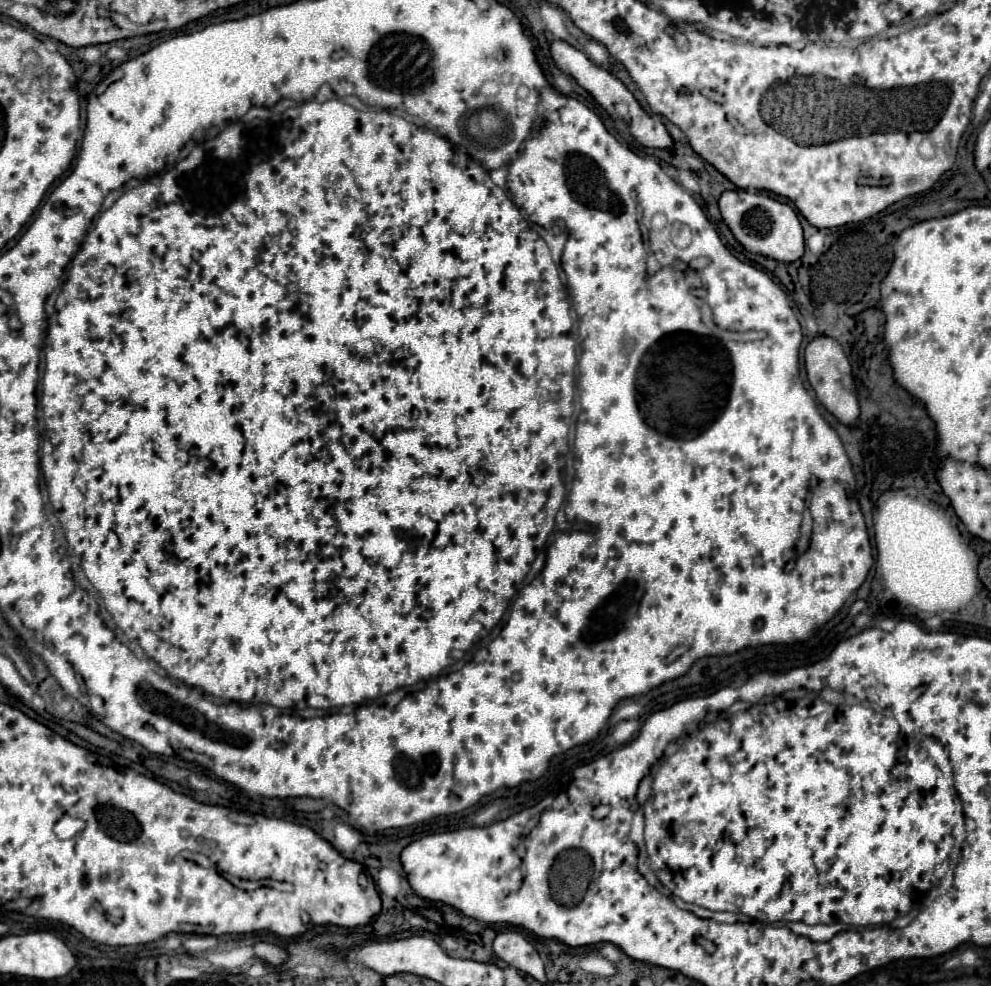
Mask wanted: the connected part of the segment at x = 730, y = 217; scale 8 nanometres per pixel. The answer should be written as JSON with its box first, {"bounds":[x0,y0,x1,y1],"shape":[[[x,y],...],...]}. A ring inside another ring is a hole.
{"bounds":[718,190,804,262],"shape":[[[728,190],[720,196],[718,206],[722,220],[748,252],[762,254],[778,262],[794,262],[804,254],[802,226],[796,212],[788,204],[754,190]]]}

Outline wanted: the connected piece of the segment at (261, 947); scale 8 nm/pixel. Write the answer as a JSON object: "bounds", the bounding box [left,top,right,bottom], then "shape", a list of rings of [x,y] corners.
{"bounds":[254,942,288,966],"shape":[[[258,942],[254,944],[254,956],[264,960],[270,966],[280,966],[288,960],[288,952],[278,946],[278,944],[270,944],[270,942]]]}

